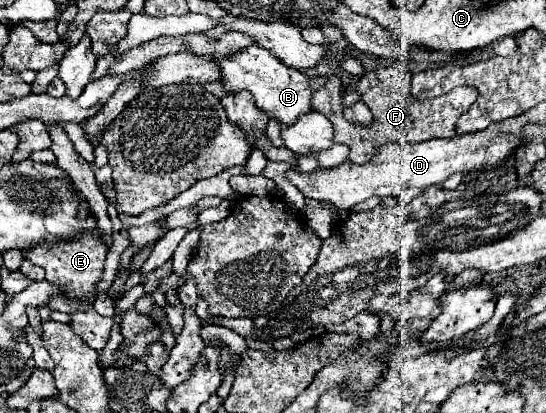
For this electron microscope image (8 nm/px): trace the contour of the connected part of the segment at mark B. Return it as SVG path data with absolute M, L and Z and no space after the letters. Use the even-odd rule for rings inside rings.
M250 46L250 48L244 48L242 52L222 56L220 66L222 66L222 86L226 92L240 92L240 90L252 92L256 106L286 126L294 124L302 114L308 114L314 110L312 94L320 90L322 84L326 84L322 76L308 78L306 74L294 68L286 68L286 64L282 64L276 56L272 56L260 46Z

